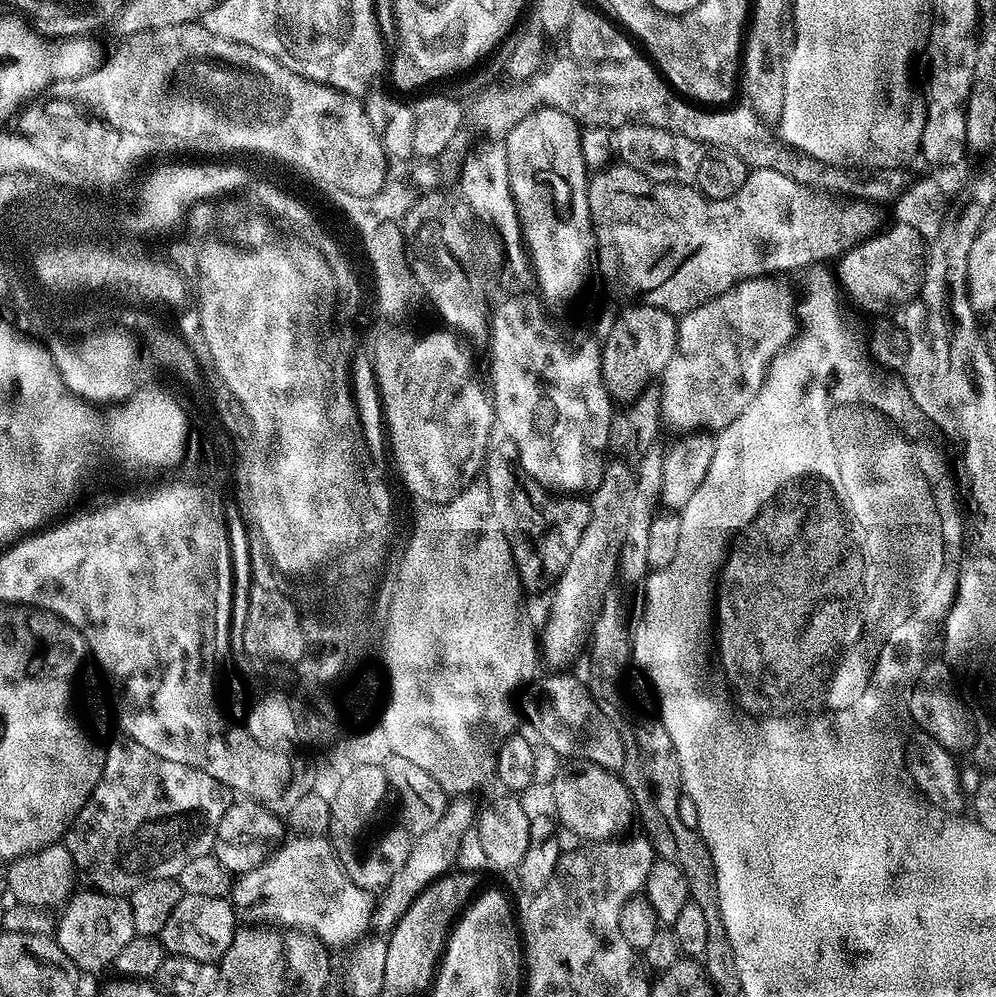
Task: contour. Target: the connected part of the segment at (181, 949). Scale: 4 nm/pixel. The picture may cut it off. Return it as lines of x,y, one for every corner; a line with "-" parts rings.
184,894
159,934
159,942
169,955
217,963
229,949
238,931
236,913
227,897

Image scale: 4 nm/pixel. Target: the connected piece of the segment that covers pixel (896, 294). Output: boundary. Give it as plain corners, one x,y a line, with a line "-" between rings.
899,222
892,225
883,232
877,231
867,239
861,240
849,252
839,257
840,284
844,292
860,308
868,312
880,312
876,314
888,314
891,308
899,309
907,305
908,301
917,299
920,294
920,283
924,280
924,261
926,259
926,241
917,230

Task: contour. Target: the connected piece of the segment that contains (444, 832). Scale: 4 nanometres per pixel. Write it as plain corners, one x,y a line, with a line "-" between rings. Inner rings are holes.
449,803
448,808
442,814
442,822
438,826
426,830
426,834
415,837
412,841
410,858
406,859
406,864
398,871
398,874
391,878
390,882
382,888
379,893
380,901
374,904
374,914
376,910
376,920
380,924
392,926
403,915
413,899
429,883
447,873
453,867
456,859
456,851
459,848
460,836
470,827
474,820
474,808
468,804

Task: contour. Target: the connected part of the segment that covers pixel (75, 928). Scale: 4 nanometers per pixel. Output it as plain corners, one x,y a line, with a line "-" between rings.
83,891
69,896
59,909
60,916
58,912
54,920
54,939
62,954
66,954
66,958
70,958
70,962
74,962
81,973
88,974
111,966
122,946
126,946
126,942
136,936
136,931
127,899
106,892

